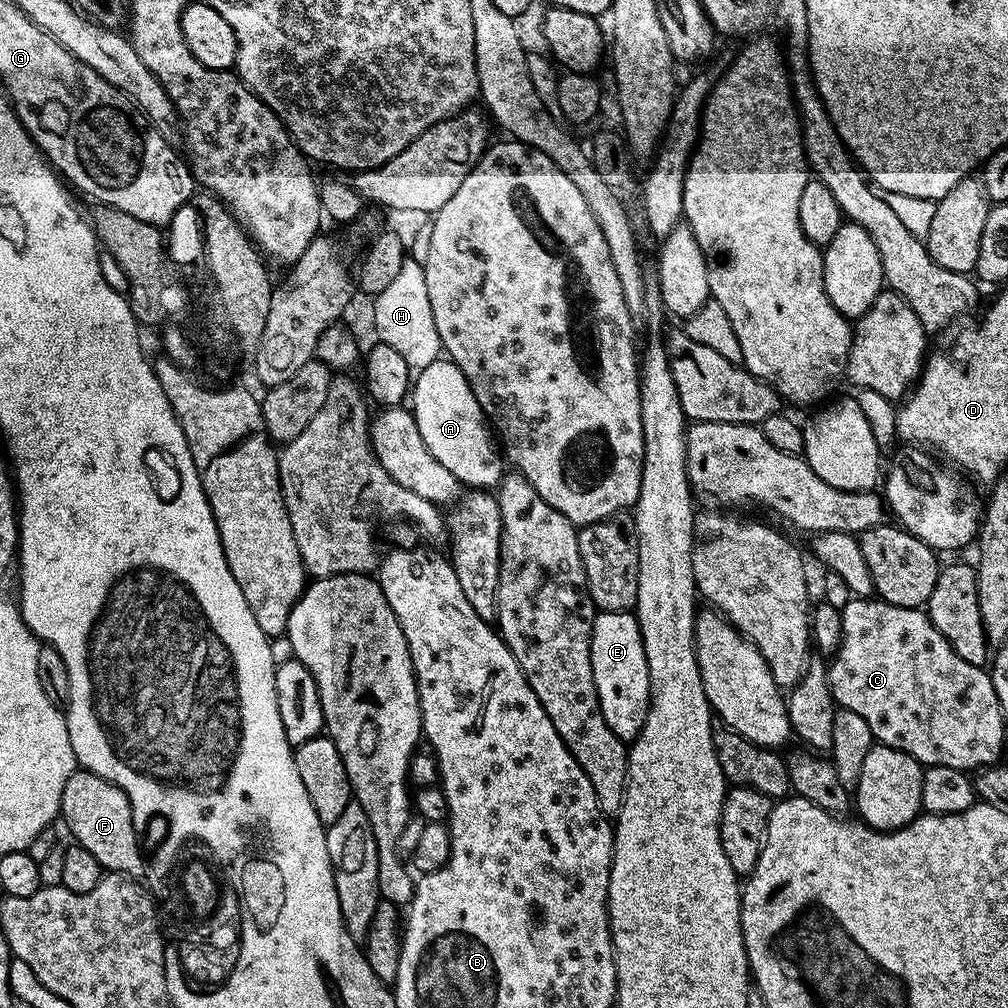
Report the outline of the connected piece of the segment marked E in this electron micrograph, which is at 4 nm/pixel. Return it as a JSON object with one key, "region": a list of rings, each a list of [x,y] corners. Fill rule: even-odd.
{"region":[[[597,611],[592,623],[592,681],[598,690],[600,699],[600,713],[606,718],[606,726],[614,730],[614,734],[625,742],[636,739],[642,730],[648,713],[648,691],[650,690],[650,678],[646,670],[646,650],[642,646],[642,634],[640,627],[632,612],[601,612]]]}

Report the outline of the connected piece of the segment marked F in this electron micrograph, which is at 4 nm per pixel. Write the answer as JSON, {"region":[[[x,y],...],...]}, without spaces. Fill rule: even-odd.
{"region":[[[76,771],[62,790],[60,816],[65,826],[72,831],[71,839],[86,850],[90,850],[90,854],[98,858],[101,869],[129,878],[140,878],[143,874],[144,856],[140,853],[140,840],[136,837],[138,825],[132,821],[132,801],[126,798],[126,794],[118,786],[114,786],[109,780],[93,772]]]}

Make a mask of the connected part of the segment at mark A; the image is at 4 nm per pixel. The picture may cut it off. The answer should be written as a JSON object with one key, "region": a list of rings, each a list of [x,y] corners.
{"region":[[[439,358],[431,362],[426,370],[422,370],[410,388],[410,411],[418,422],[418,434],[422,434],[422,442],[426,442],[430,454],[434,454],[434,458],[438,458],[438,462],[442,462],[442,466],[446,466],[446,470],[450,470],[450,474],[454,474],[461,485],[472,490],[492,490],[499,485],[506,472],[505,461],[498,451],[488,417],[484,415],[478,398],[474,398],[470,382],[466,382],[462,370],[454,361]]]}

